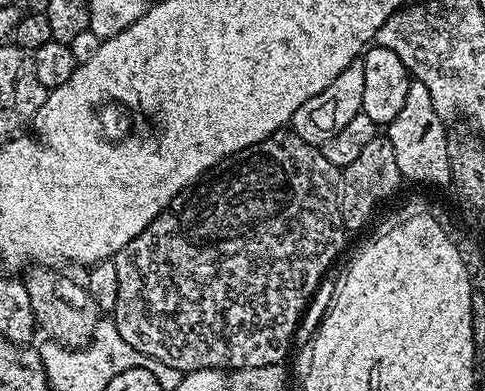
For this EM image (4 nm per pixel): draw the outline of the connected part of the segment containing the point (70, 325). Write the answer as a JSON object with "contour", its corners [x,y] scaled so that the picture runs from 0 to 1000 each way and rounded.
{"contour":[[[68,683],[49,701],[56,754],[64,762],[64,795],[72,806],[82,849],[99,870],[113,872],[142,893],[177,885],[198,841],[204,793],[169,711],[132,698],[126,683]]]}

